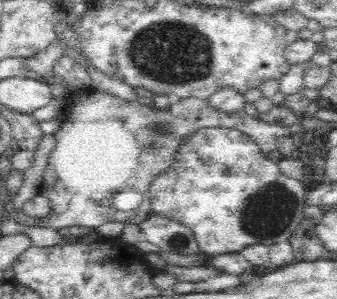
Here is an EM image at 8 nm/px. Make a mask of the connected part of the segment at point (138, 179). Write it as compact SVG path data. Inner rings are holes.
M95 90L71 98L60 119L61 126L53 134L56 142L48 154L48 164L43 170L43 182L39 193L50 199L52 207L52 213L41 220L40 226L48 226L56 230L72 226L85 226L96 230L108 222L123 222L126 225L140 226L151 214L148 191L152 180L172 164L174 151L176 147L179 147L184 136L191 135L199 128L222 127L239 130L258 145L268 160L276 164L285 158L278 151L277 140L281 136L292 136L288 127L258 121L243 110L234 114L224 114L218 110L212 110L205 100L198 98L186 98L172 105L168 110L156 110L138 101L126 101L111 93ZM127 189L142 194L141 204L134 211L120 212L114 207L112 201L116 193Z

